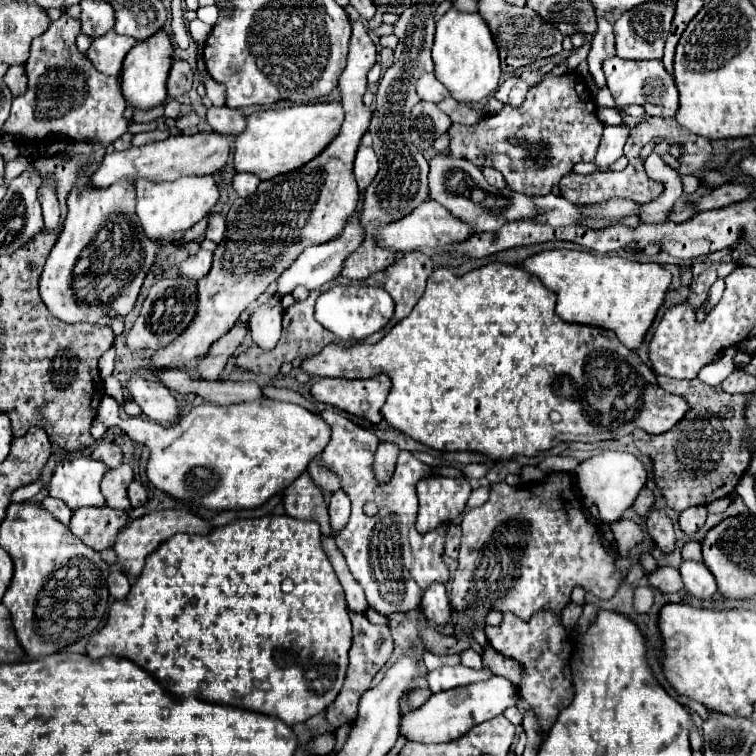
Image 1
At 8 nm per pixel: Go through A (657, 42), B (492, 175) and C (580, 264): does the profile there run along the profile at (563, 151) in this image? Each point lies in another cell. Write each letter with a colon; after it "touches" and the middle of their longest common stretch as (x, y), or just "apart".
A: apart
B: touches (499, 171)
C: apart

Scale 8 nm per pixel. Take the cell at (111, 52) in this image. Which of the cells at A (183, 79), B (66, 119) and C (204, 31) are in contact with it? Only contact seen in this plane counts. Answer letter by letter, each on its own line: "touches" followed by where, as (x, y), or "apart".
A: apart
B: touches (97, 69)
C: apart

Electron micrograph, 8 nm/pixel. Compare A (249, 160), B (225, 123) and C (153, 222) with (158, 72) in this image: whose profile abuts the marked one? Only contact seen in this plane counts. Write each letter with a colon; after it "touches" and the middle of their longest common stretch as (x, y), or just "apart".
A: apart
B: apart
C: apart

